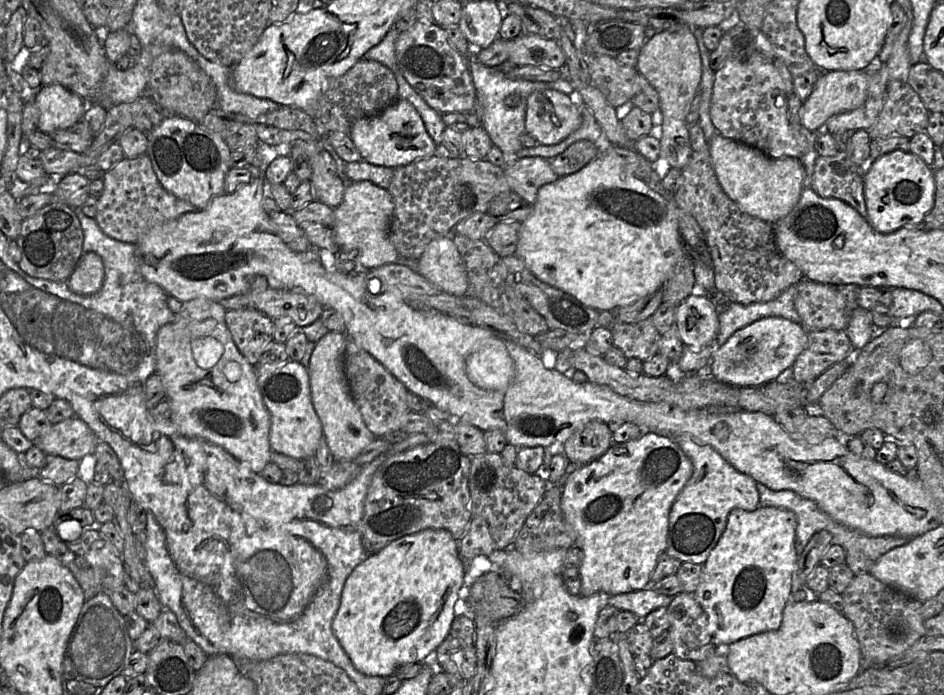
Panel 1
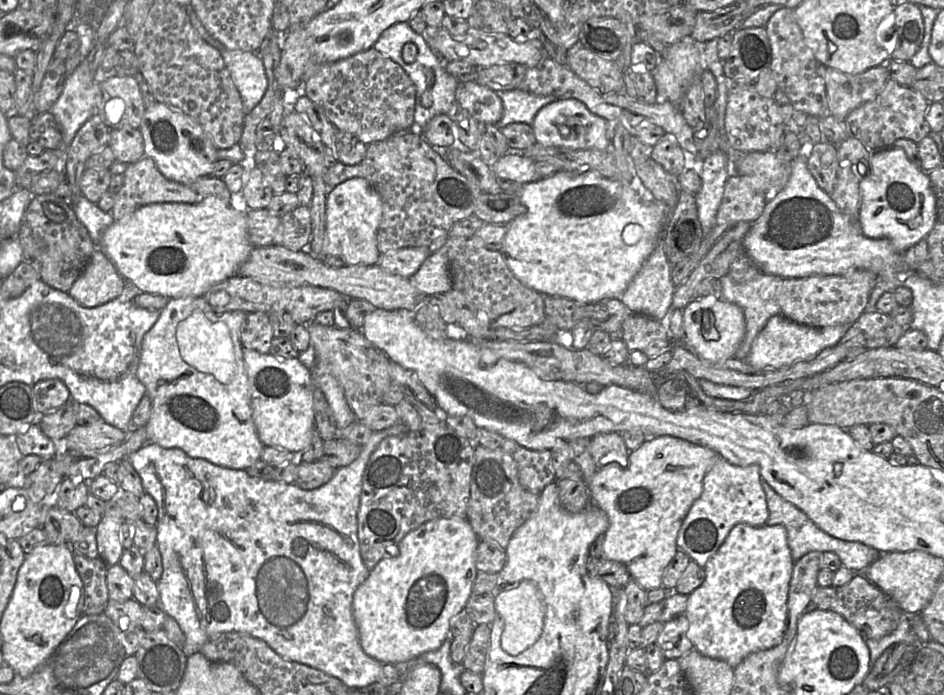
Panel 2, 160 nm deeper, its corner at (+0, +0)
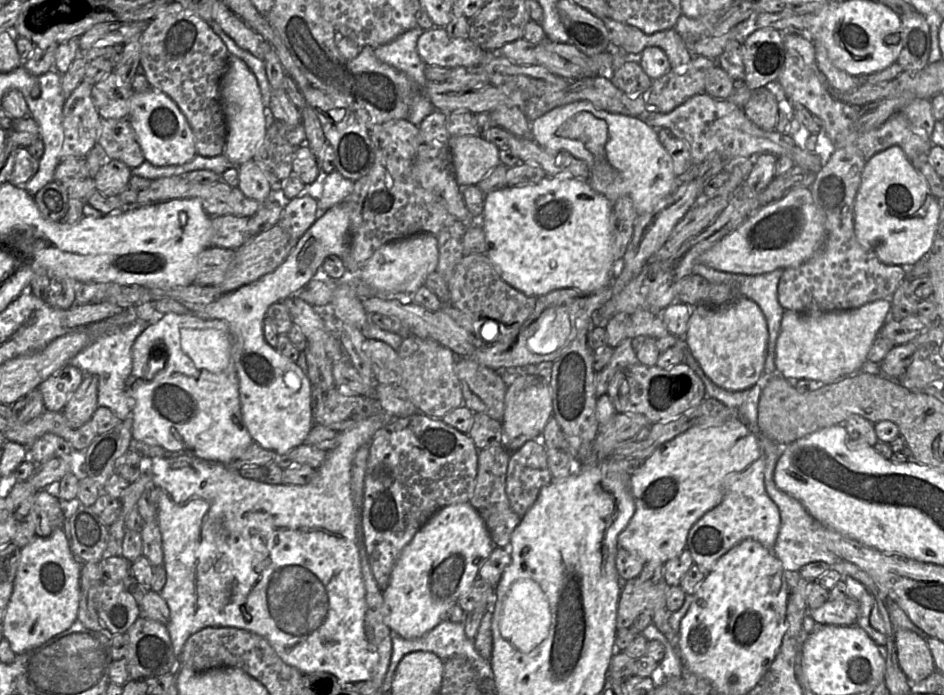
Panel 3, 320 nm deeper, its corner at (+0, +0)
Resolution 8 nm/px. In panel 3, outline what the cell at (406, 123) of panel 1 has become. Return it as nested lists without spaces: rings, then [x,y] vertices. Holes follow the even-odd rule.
[[[545,177],[534,185],[505,187],[485,194],[480,220],[486,237],[485,255],[500,277],[529,297],[541,297],[558,289],[592,293],[609,286],[616,261],[611,244],[613,204],[582,181]]]

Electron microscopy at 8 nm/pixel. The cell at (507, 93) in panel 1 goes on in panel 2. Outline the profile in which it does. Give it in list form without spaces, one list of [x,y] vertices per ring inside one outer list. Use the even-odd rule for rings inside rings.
[[[515,88],[497,92],[502,100],[503,113],[496,123],[501,129],[511,123],[525,123],[532,126],[538,111],[557,100],[553,96],[539,96]]]

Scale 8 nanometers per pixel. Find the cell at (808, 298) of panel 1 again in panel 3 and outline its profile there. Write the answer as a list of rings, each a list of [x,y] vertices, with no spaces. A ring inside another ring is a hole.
[[[854,147],[836,148],[817,172],[810,187],[825,223],[823,245],[808,261],[784,270],[778,289],[778,301],[785,311],[820,313],[849,310],[877,300],[890,299],[906,273],[900,265],[882,263],[865,249],[854,232],[854,199],[866,161]]]

